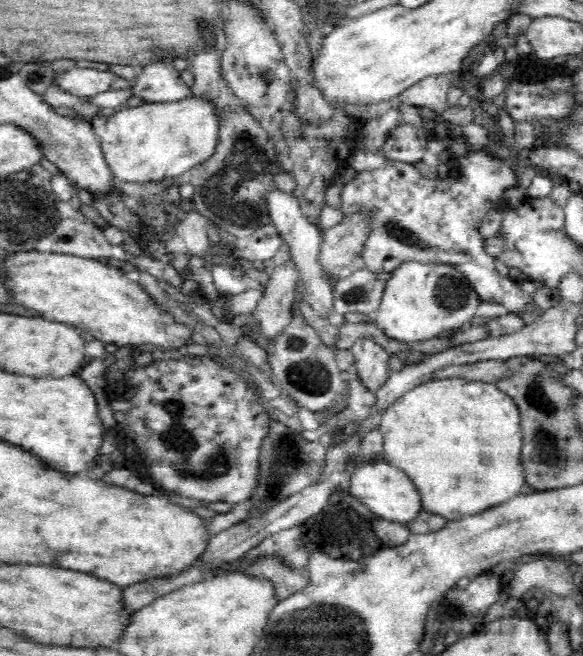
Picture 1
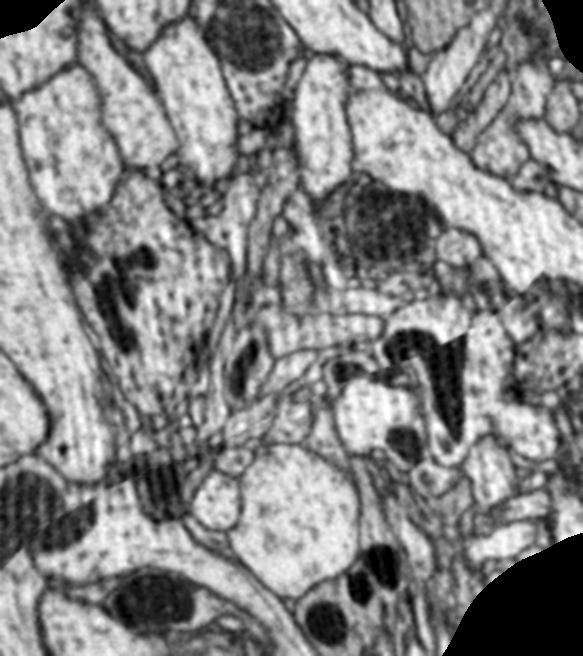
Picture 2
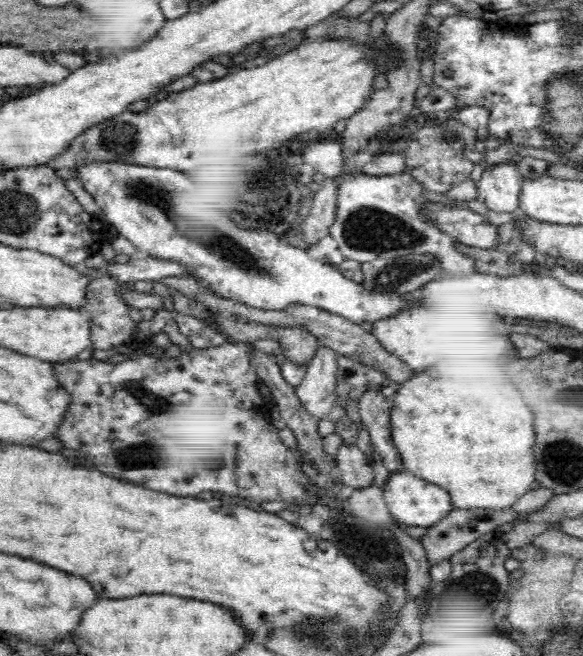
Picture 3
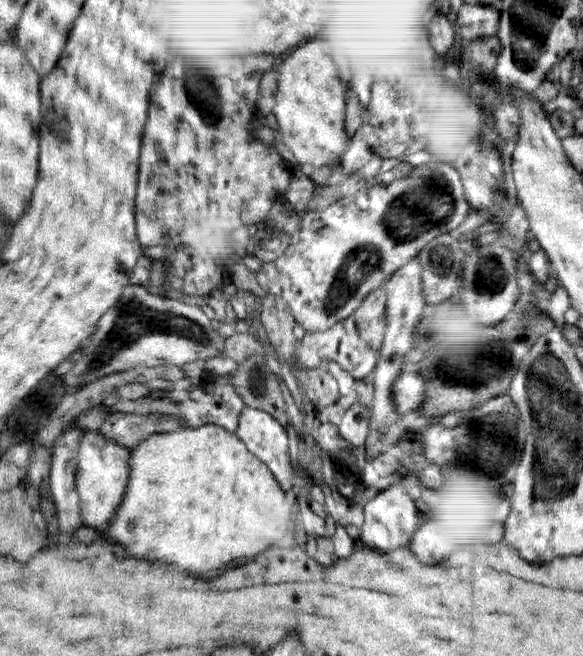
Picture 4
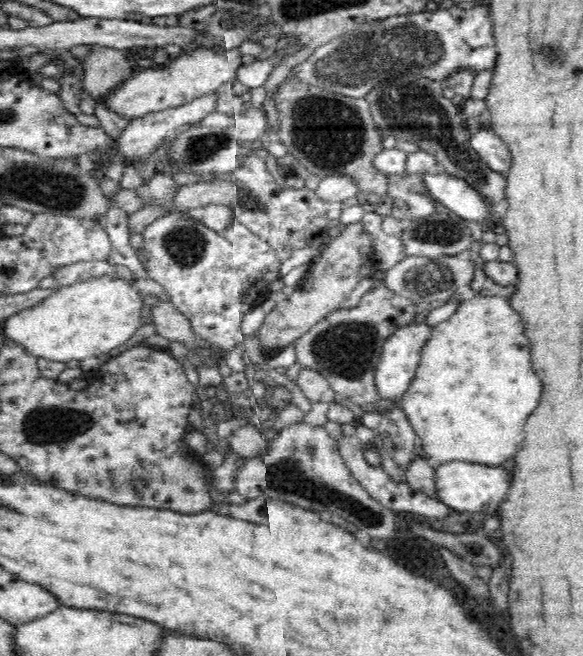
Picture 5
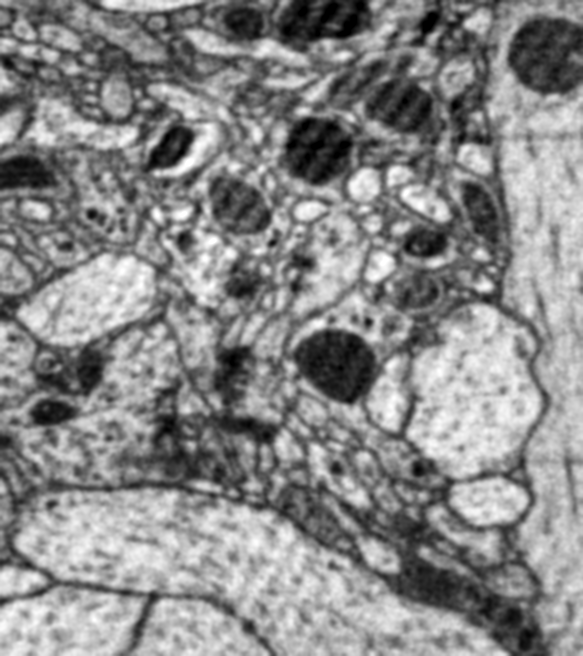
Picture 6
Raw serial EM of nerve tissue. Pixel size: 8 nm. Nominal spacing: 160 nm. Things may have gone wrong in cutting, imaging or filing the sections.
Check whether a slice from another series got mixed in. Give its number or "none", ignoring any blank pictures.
none

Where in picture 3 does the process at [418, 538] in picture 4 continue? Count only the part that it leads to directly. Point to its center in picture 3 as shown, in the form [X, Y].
[554, 201]

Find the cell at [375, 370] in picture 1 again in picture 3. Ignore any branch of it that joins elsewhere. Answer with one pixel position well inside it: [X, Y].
[375, 408]

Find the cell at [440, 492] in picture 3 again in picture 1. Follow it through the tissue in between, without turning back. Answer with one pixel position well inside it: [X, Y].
[387, 490]

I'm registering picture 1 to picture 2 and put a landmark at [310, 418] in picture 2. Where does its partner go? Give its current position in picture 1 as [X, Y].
[381, 369]

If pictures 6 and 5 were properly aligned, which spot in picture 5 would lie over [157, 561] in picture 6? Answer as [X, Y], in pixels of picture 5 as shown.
[149, 585]

